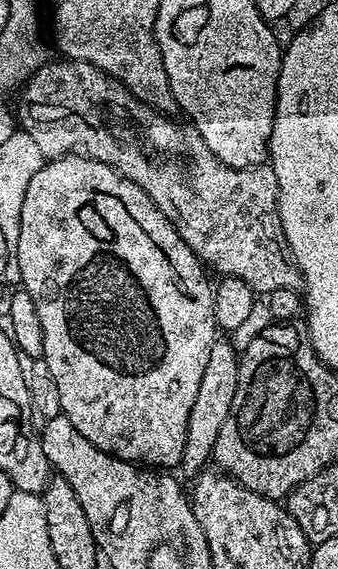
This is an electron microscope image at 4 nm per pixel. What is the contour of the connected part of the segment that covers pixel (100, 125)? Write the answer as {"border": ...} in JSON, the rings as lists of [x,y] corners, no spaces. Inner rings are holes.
{"border":[[[51,60],[36,70],[17,94],[17,124],[21,132],[32,135],[32,140],[40,146],[43,158],[81,153],[117,169],[121,177],[145,188],[146,194],[174,224],[184,243],[188,243],[203,266],[211,270],[214,268],[222,277],[244,279],[244,283],[248,283],[255,294],[268,295],[281,289],[303,288],[302,272],[290,253],[290,245],[278,214],[278,184],[269,164],[255,165],[252,169],[228,167],[208,151],[208,143],[204,143],[193,125],[181,125],[174,121],[178,119],[173,116],[159,113],[144,102],[137,101],[118,81],[88,63],[57,60]]]}

